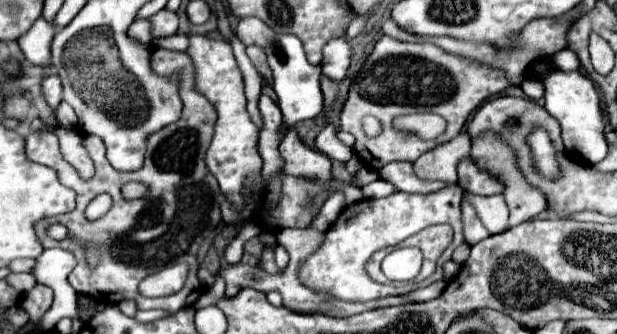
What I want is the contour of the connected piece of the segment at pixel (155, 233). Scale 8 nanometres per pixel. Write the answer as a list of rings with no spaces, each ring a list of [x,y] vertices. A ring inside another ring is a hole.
[[[154,48],[152,52],[152,70],[162,76],[170,76],[174,72],[182,74],[180,82],[180,98],[184,102],[184,110],[180,120],[174,124],[158,130],[148,138],[148,152],[146,152],[146,162],[140,170],[136,172],[120,172],[114,170],[108,160],[106,160],[106,148],[104,142],[96,136],[86,136],[86,148],[90,150],[90,156],[96,160],[96,174],[90,182],[82,182],[78,174],[74,174],[74,168],[68,162],[62,162],[62,154],[58,148],[58,138],[56,134],[48,134],[46,130],[40,132],[30,132],[26,138],[26,156],[30,162],[54,168],[58,172],[58,180],[72,188],[76,196],[76,208],[70,214],[62,214],[56,218],[46,218],[38,222],[38,238],[44,248],[66,248],[76,256],[76,268],[70,274],[70,284],[76,292],[88,294],[96,300],[110,300],[110,302],[120,302],[120,300],[136,300],[140,310],[152,310],[152,308],[162,308],[168,312],[178,312],[184,306],[194,306],[194,302],[200,298],[200,282],[198,282],[198,248],[202,240],[220,224],[222,214],[220,214],[220,188],[216,178],[210,174],[204,156],[206,150],[212,142],[214,136],[214,124],[216,124],[216,108],[210,104],[206,96],[196,92],[196,72],[192,58],[186,52],[172,52],[164,48]],[[126,182],[144,182],[148,186],[148,198],[142,200],[124,200],[122,198],[122,184]],[[96,194],[110,194],[114,200],[112,210],[90,222],[84,216],[84,210],[88,202]],[[50,224],[64,224],[74,236],[78,236],[82,242],[94,242],[100,246],[104,258],[96,268],[88,268],[84,260],[84,250],[82,242],[76,240],[52,240],[48,236],[48,226]],[[178,262],[188,262],[190,264],[190,276],[186,286],[182,288],[182,298],[144,298],[138,294],[138,282],[146,278],[152,272],[158,272],[166,266],[174,266]]]

